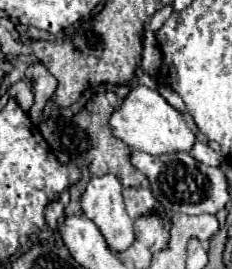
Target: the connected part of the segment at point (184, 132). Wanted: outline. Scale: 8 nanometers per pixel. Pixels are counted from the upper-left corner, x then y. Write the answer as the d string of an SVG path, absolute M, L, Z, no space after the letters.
M144 85L134 87L122 105L112 113L110 127L114 137L122 139L128 147L144 151L148 155L170 155L176 151L190 151L196 143L196 135L188 127L184 115L176 111L158 91L152 91Z

